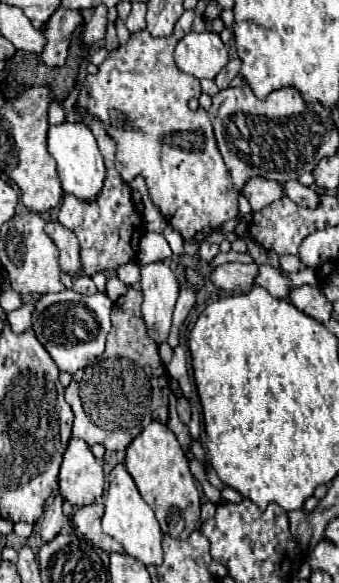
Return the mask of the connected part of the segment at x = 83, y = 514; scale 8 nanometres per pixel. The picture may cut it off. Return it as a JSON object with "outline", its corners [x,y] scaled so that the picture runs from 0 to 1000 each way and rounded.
{"outline":[[[280,861],[280,864],[263,864],[263,868],[239,868],[221,878],[215,882],[215,899],[221,899],[227,913],[239,913],[257,926],[268,926],[298,943],[363,947],[363,937],[298,909],[298,889],[304,889],[304,864]]]}

